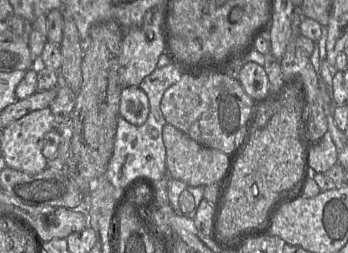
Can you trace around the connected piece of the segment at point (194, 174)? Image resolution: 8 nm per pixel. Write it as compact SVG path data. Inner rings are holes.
M168 123L163 127L162 138L170 178L197 187L216 184L223 176L229 155L198 144Z

